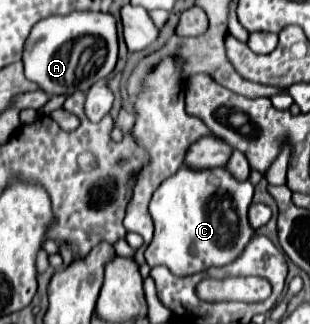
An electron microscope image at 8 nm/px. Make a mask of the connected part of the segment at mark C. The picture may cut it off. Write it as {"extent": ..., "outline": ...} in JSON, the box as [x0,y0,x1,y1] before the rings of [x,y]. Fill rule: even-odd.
{"extent":[145,166,253,276],"outline":[[[183,166],[167,178],[153,194],[149,214],[155,224],[155,236],[145,250],[147,264],[167,266],[175,276],[191,276],[209,266],[233,262],[253,236],[247,222],[247,208],[253,200],[253,184],[237,180],[225,166],[195,170]]]}

